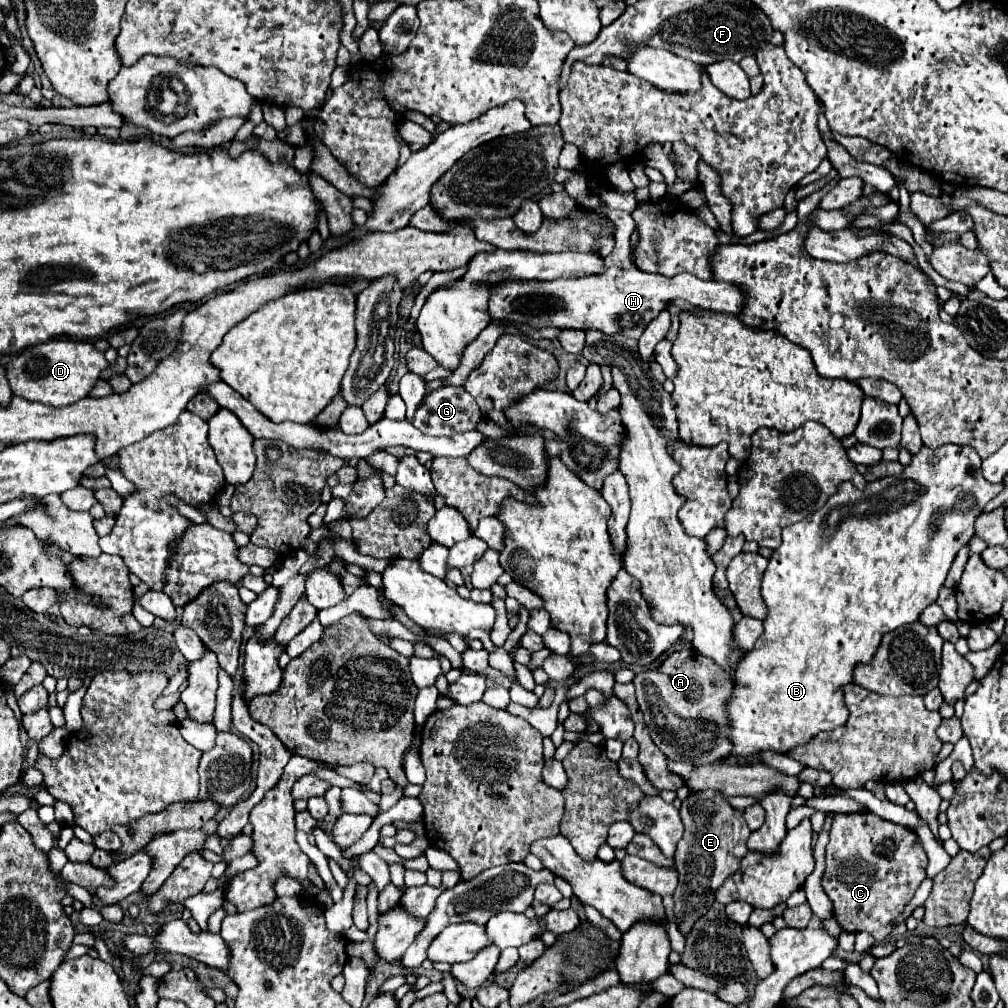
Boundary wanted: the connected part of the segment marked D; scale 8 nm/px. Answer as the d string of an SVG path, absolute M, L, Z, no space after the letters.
M62 338L30 346L18 356L14 356L6 364L6 378L12 394L32 402L42 402L54 408L62 408L78 402L80 398L86 398L92 386L96 384L98 374L104 368L108 368L104 354L98 352L90 342Z

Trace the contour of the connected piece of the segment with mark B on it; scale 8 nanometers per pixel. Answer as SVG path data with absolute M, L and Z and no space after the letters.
M946 444L946 446L940 446L936 450L924 446L916 456L912 456L910 466L904 468L900 478L888 476L888 478L870 482L864 492L856 490L850 482L844 482L838 488L838 492L826 502L826 506L822 506L822 510L818 510L814 516L810 516L810 518L806 518L802 522L796 522L794 526L786 526L782 530L782 546L772 552L772 558L768 562L768 568L766 568L764 580L762 580L762 600L764 600L764 604L768 608L768 616L764 618L764 632L756 640L754 648L736 664L734 678L732 678L734 690L732 690L732 696L730 696L730 702L726 704L726 714L728 714L728 720L730 720L730 732L728 732L726 738L732 742L734 748L730 750L728 756L744 758L746 762L750 762L752 756L756 756L760 752L766 752L766 750L772 750L772 752L778 752L778 754L788 754L794 748L798 748L802 744L808 744L816 734L830 732L830 730L840 728L840 726L846 724L850 712L848 712L846 702L844 702L842 686L852 682L854 668L858 664L866 664L866 662L870 662L874 658L874 654L876 654L876 650L880 646L880 640L882 640L882 636L886 632L892 632L892 630L896 630L900 626L918 622L918 616L930 604L936 602L938 590L942 588L942 584L946 580L946 574L950 570L952 560L956 558L958 550L974 536L974 522L980 516L982 508L986 506L986 502L990 502L994 496L998 496L1004 490L1004 484L990 484L990 482L986 482L982 478L980 462L982 460L978 458L976 450L970 448L970 446Z

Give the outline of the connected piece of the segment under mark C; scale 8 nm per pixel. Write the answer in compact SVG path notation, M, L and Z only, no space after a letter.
M872 812L834 814L822 886L834 904L834 918L842 930L866 930L876 942L882 942L892 932L890 922L902 914L926 878L926 864L926 852L914 830L882 820Z

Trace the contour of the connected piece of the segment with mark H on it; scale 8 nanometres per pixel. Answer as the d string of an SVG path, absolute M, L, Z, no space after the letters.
M624 210L610 212L612 222L616 224L616 248L610 258L604 258L606 270L594 278L572 278L572 280L518 280L518 282L500 282L490 290L488 314L494 320L512 320L522 322L532 328L572 328L588 330L596 328L606 334L622 332L630 338L640 338L648 322L652 322L662 310L672 302L688 302L694 308L738 314L742 310L742 292L736 286L716 280L700 280L694 274L678 274L666 278L660 274L648 274L638 270L630 260L630 238L634 232L632 214Z

